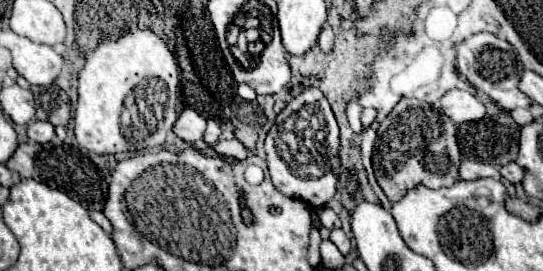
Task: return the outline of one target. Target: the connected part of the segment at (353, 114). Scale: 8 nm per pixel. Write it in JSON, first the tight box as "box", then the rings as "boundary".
{"box":[347,101,361,133],"boundary":[[[351,101],[349,105],[347,105],[347,119],[349,119],[349,125],[351,125],[351,129],[355,131],[355,133],[359,133],[359,117],[361,117],[361,105],[357,103],[357,101]]]}

